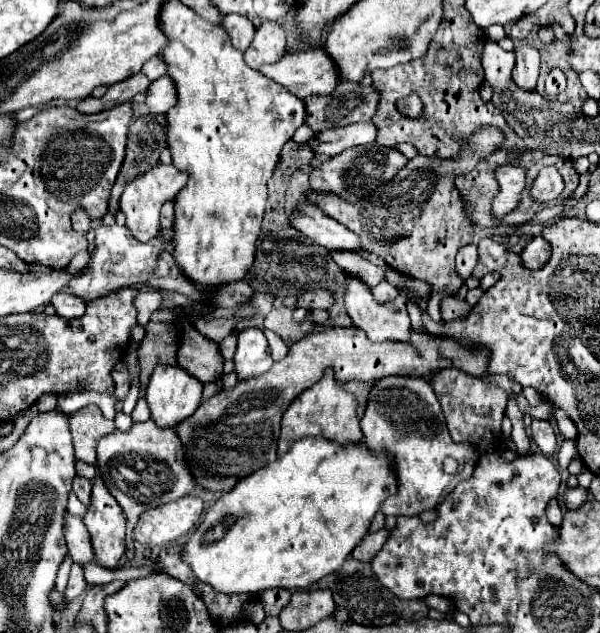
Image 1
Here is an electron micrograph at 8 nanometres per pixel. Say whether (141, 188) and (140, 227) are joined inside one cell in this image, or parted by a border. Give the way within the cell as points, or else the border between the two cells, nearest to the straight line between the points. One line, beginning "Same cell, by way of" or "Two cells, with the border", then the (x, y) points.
Same cell, by way of (144, 208)

